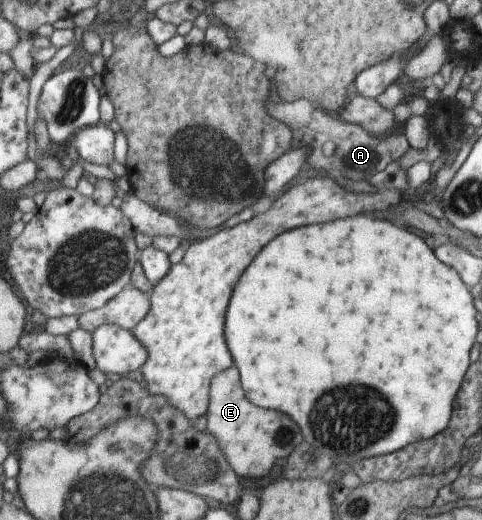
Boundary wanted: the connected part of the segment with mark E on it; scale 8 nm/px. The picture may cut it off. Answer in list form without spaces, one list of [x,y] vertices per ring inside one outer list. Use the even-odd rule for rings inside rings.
[[[234,365],[213,376],[206,412],[206,429],[214,435],[225,459],[239,476],[259,479],[267,475],[279,459],[285,459],[303,441],[299,427],[287,415],[281,415],[279,411],[259,409],[245,397],[240,373]]]

